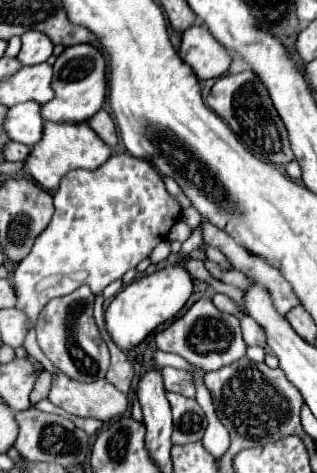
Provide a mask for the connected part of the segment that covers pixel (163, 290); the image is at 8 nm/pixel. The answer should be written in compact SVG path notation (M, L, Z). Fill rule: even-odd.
M165 266L123 288L105 310L105 330L109 338L125 352L139 346L157 326L173 320L193 292L193 280L183 266Z

